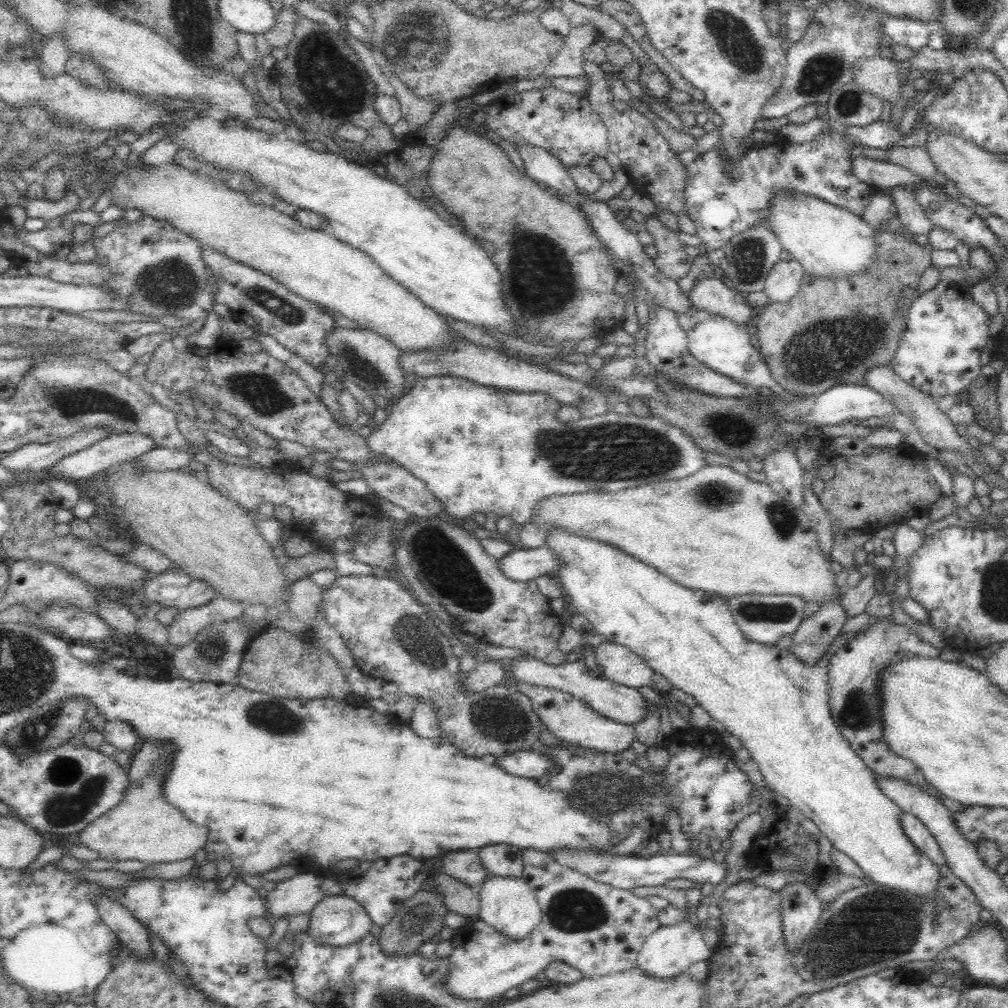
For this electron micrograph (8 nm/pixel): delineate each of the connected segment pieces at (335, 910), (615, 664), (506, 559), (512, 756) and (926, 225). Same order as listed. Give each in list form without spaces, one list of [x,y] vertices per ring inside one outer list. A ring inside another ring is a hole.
[[[325,895],[309,914],[306,933],[318,945],[354,944],[370,934],[372,921],[352,897]]]
[[[607,640],[593,648],[604,679],[635,689],[653,686],[653,670],[628,647]]]
[[[546,547],[533,549],[512,549],[498,558],[500,571],[510,580],[524,582],[538,576],[554,575],[560,563],[552,550]]]
[[[512,750],[508,753],[502,757],[490,756],[485,757],[485,759],[491,758],[493,764],[496,764],[497,768],[504,770],[507,774],[527,779],[540,777],[546,773],[546,770],[553,768],[556,764],[548,756],[539,754],[538,750]]]
[[[902,185],[892,186],[889,194],[898,210],[896,216],[900,218],[906,229],[912,235],[928,235],[933,228],[933,223],[916,200],[913,189]]]

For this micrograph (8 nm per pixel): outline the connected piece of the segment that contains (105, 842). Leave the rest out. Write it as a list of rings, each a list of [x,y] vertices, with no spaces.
[[[146,742],[133,751],[128,772],[129,785],[124,798],[110,811],[96,818],[78,834],[79,845],[98,852],[98,858],[111,862],[139,860],[156,864],[194,858],[207,842],[208,830],[188,821],[164,799],[162,781],[172,769],[174,752],[168,746]]]

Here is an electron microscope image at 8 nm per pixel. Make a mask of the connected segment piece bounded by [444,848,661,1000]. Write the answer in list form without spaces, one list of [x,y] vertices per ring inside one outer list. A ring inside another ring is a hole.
[[[522,848],[522,878],[534,892],[541,910],[541,921],[524,939],[514,940],[498,932],[483,920],[472,919],[462,925],[452,937],[453,951],[449,956],[448,977],[445,979],[444,991],[456,999],[492,1000],[498,994],[504,994],[510,988],[518,987],[535,976],[548,963],[560,961],[582,970],[584,976],[606,976],[610,972],[622,972],[636,965],[636,959],[646,938],[661,924],[656,917],[656,909],[646,897],[640,898],[624,889],[614,888],[586,877],[580,871],[566,868],[554,861],[548,853]]]

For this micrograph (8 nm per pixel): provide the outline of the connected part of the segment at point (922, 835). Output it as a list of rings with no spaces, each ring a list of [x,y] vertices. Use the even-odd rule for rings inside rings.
[[[911,812],[902,813],[900,820],[904,834],[912,841],[912,844],[915,844],[922,854],[925,854],[939,867],[946,866],[946,857],[941,851],[938,841],[930,833],[930,830],[926,828],[925,824]]]

